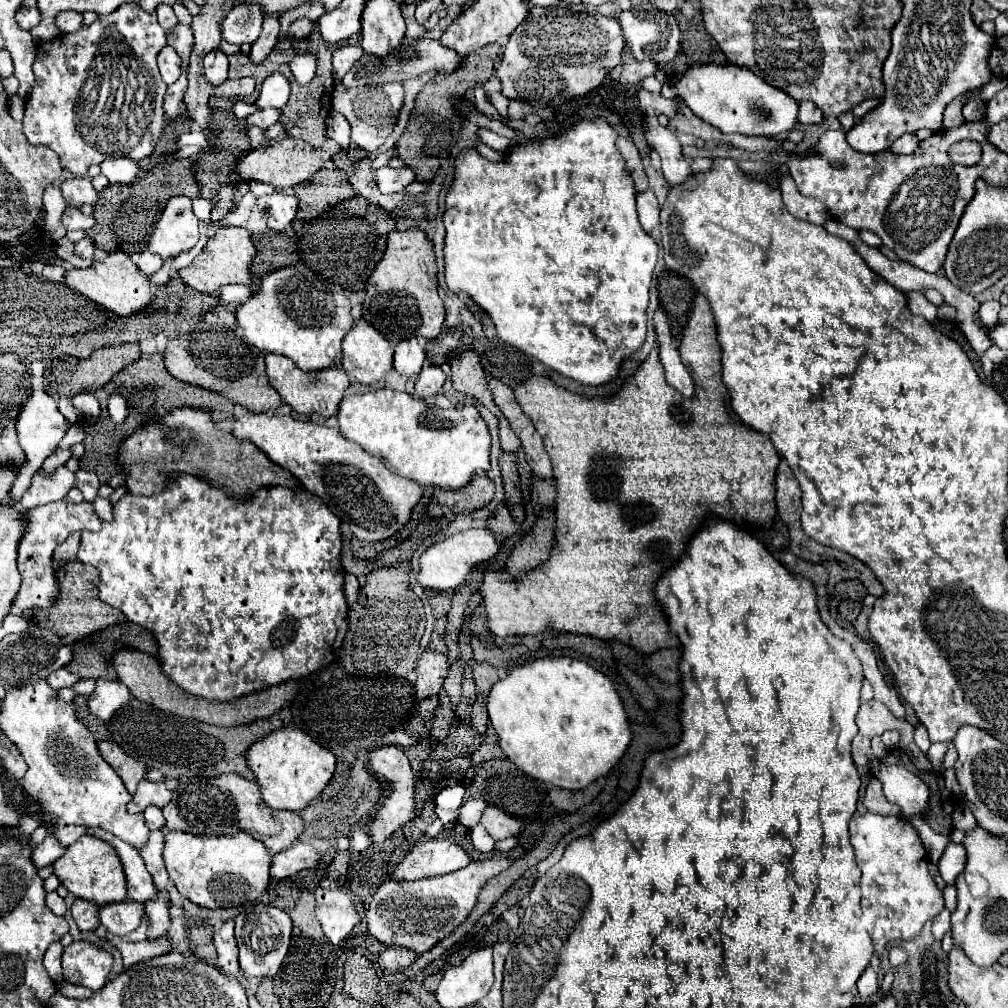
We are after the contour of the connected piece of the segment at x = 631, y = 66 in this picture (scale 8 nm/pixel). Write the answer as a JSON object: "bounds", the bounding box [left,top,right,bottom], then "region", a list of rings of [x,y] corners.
{"bounds":[608,60,656,84],"region":[[[644,60],[644,62],[624,62],[616,68],[612,68],[608,72],[608,76],[614,80],[614,82],[620,82],[620,84],[638,84],[642,82],[646,76],[654,74],[656,70],[656,64],[652,60]]]}

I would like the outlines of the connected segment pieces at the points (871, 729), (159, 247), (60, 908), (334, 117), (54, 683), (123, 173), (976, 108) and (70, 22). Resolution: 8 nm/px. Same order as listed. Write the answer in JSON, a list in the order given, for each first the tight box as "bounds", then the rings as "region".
[{"bounds":[856,702,930,772],"region":[[[862,702],[860,704],[860,712],[856,716],[856,724],[860,728],[862,736],[874,738],[874,736],[882,736],[886,730],[898,730],[902,736],[902,750],[908,752],[908,756],[912,756],[912,762],[916,764],[916,768],[920,772],[930,772],[930,764],[924,758],[924,754],[918,750],[918,746],[912,740],[912,732],[914,726],[910,726],[906,720],[896,718],[882,702]]]},{"bounds":[148,196,198,258],"region":[[[174,196],[166,202],[162,218],[148,240],[148,250],[162,258],[176,257],[198,242],[198,218],[188,196]]]},{"bounds":[46,892,66,916],"region":[[[48,892],[46,894],[46,906],[56,914],[56,916],[62,916],[66,912],[66,904],[64,900],[56,894],[56,892]]]},{"bounds":[328,110,350,148],"region":[[[334,110],[328,116],[328,136],[334,138],[342,148],[348,148],[350,144],[350,126],[344,116],[338,116],[338,112]]]},{"bounds":[46,668,80,690],"region":[[[60,668],[60,670],[56,670],[56,672],[52,672],[48,678],[46,678],[46,682],[54,688],[54,690],[60,690],[60,688],[68,688],[68,686],[72,686],[74,682],[78,682],[80,678],[76,676],[76,674],[70,674],[66,668]]]},{"bounds":[100,158,142,184],"region":[[[108,158],[100,164],[100,168],[102,174],[106,174],[114,184],[134,182],[142,174],[142,166],[132,158]]]},{"bounds":[964,98,984,122],"region":[[[980,98],[968,100],[968,102],[964,104],[964,118],[966,118],[968,122],[982,120],[982,118],[984,118],[984,100],[980,100]]]},{"bounds":[56,12,82,34],"region":[[[60,12],[56,16],[56,24],[58,24],[58,30],[68,34],[68,32],[76,32],[82,24],[82,14],[78,12]]]}]

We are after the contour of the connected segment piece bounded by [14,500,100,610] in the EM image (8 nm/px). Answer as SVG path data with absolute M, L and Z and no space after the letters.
M58 500L52 504L26 510L22 512L22 516L24 516L24 534L18 544L18 570L22 576L22 584L14 598L14 606L20 610L48 608L58 594L58 584L56 584L56 576L52 568L54 548L60 546L76 530L98 530L100 518L94 514L94 508L90 502L72 504L68 500Z

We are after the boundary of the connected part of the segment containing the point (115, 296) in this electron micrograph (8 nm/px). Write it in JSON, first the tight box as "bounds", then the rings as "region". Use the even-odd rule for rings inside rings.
{"bounds":[64,252,152,316],"region":[[[106,252],[106,256],[102,260],[96,260],[90,268],[84,268],[84,270],[76,268],[66,272],[64,282],[70,288],[84,294],[86,298],[90,298],[92,302],[112,310],[118,316],[130,316],[142,310],[152,300],[148,276],[142,276],[140,268],[132,262],[130,254],[126,252]]]}

